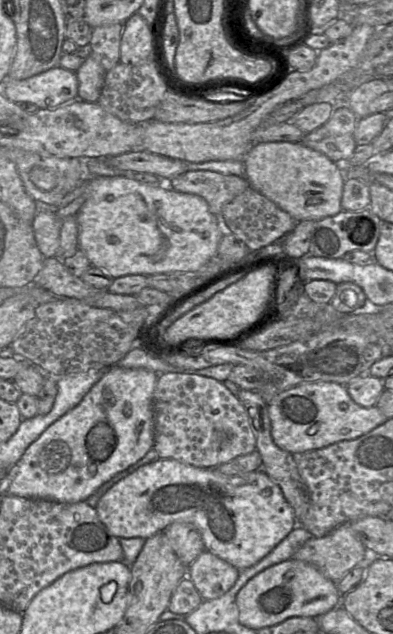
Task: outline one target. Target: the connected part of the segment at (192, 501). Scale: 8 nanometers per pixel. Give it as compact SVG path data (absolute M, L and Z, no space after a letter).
M157 459L140 466L109 488L98 500L96 513L117 538L148 539L177 521L193 524L200 532L205 550L244 570L270 553L296 526L291 505L281 488L264 472L225 475L216 468L199 468L173 459Z

